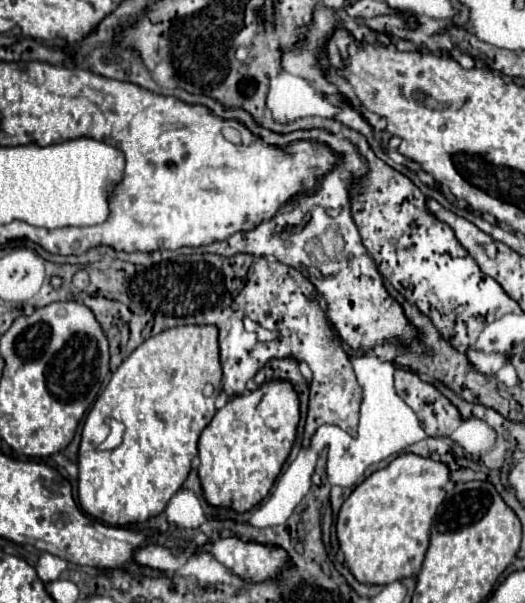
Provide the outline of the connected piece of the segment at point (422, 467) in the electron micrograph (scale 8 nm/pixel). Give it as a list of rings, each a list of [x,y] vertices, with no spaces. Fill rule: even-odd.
[[[406,453],[406,455],[398,455],[388,467],[372,473],[352,491],[352,495],[344,501],[338,513],[336,537],[338,537],[340,551],[344,553],[346,567],[350,569],[350,573],[356,577],[358,583],[390,585],[394,581],[418,575],[428,549],[430,523],[438,505],[446,495],[444,487],[448,479],[450,479],[450,471],[444,463]]]

